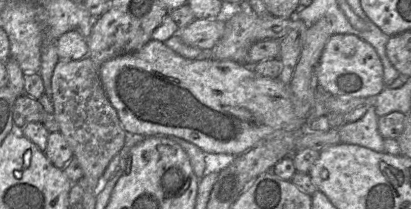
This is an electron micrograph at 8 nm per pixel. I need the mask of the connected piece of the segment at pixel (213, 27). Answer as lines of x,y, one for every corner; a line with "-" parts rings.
195,19
179,29
181,40
200,49
211,49
220,40
225,30
225,22
217,19

